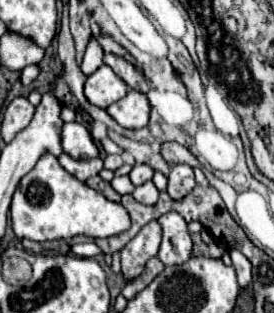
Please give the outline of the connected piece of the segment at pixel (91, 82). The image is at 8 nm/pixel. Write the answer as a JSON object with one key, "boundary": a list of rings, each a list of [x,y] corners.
{"boundary":[[[101,65],[85,81],[85,97],[101,109],[107,109],[113,101],[125,97],[127,91],[129,87],[125,85],[125,81],[121,81],[121,77],[117,77],[107,65]]]}

